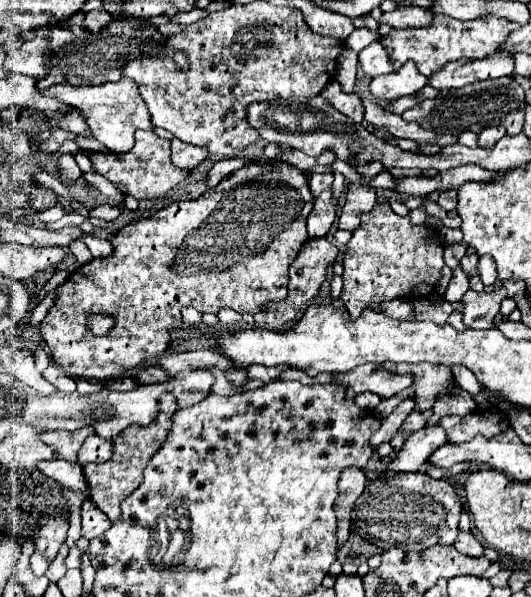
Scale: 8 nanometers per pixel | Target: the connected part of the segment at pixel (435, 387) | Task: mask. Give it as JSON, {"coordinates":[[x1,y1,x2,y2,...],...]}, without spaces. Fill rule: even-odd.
{"coordinates":[[420,362,414,366,382,366,386,372,392,374,410,374,412,376,412,388,414,388,414,402,416,410,428,410,434,404,434,398,446,390,450,382,454,382,454,376,448,366,438,366,430,362]]}

